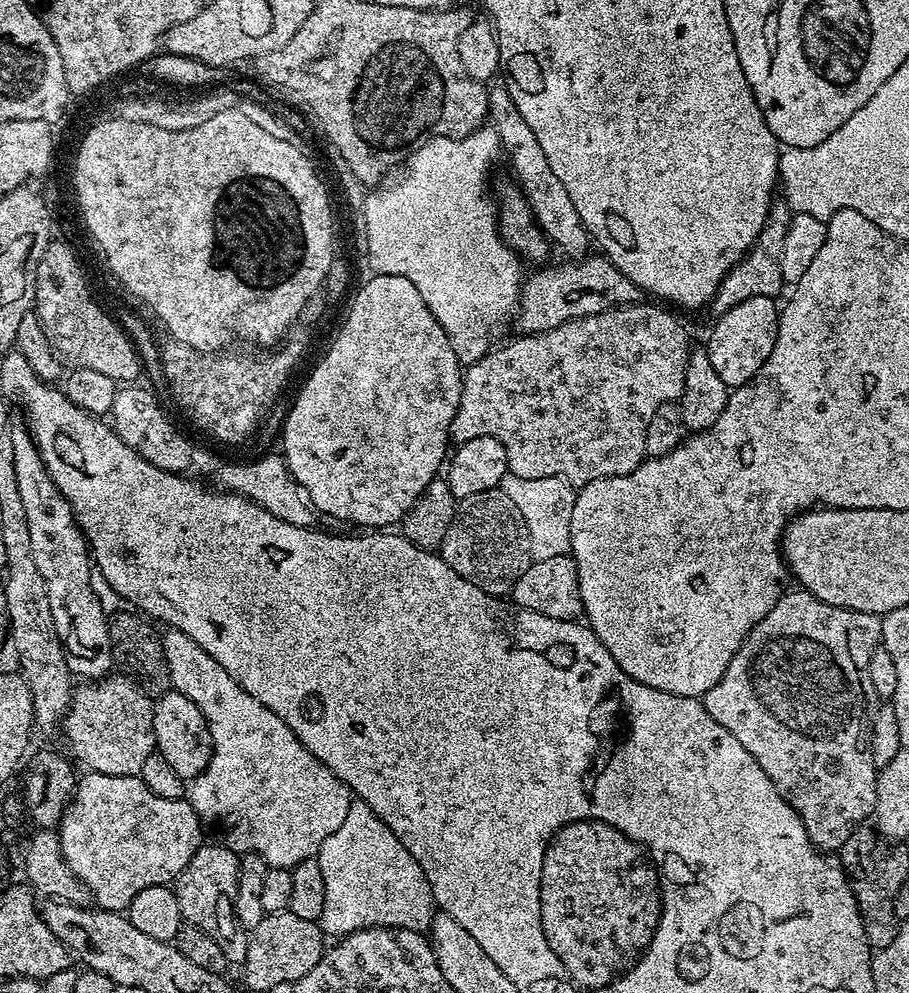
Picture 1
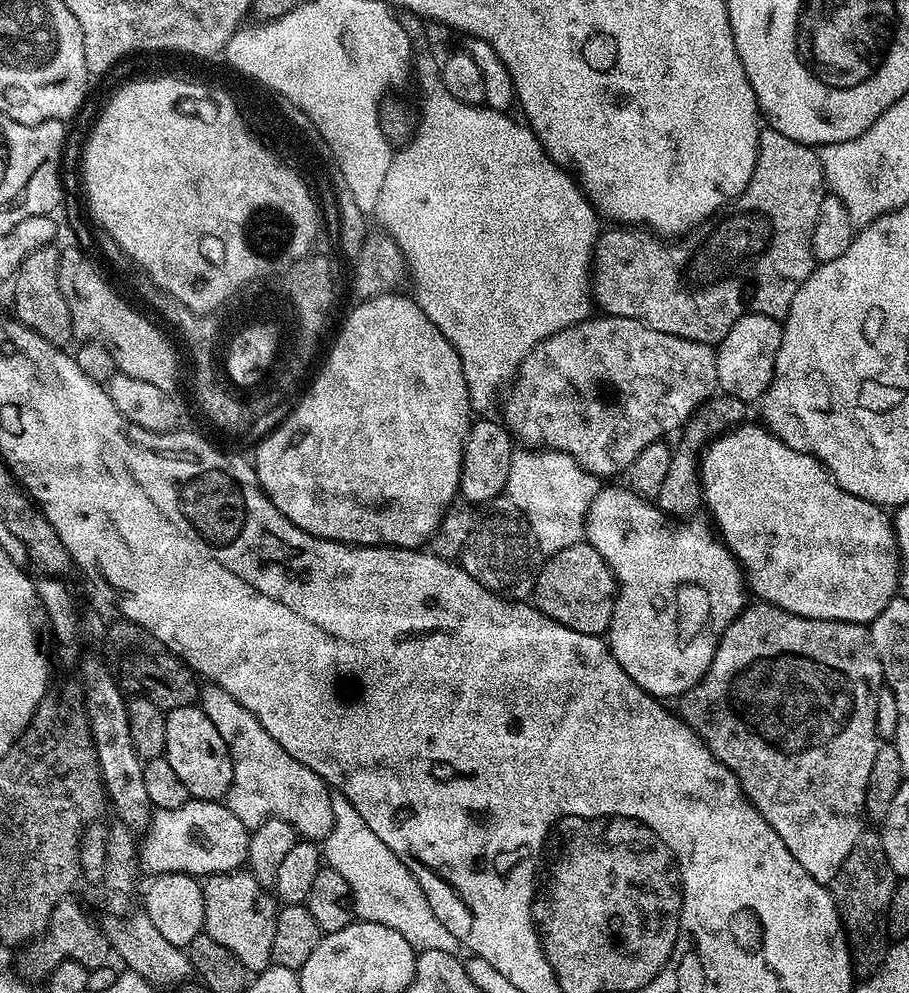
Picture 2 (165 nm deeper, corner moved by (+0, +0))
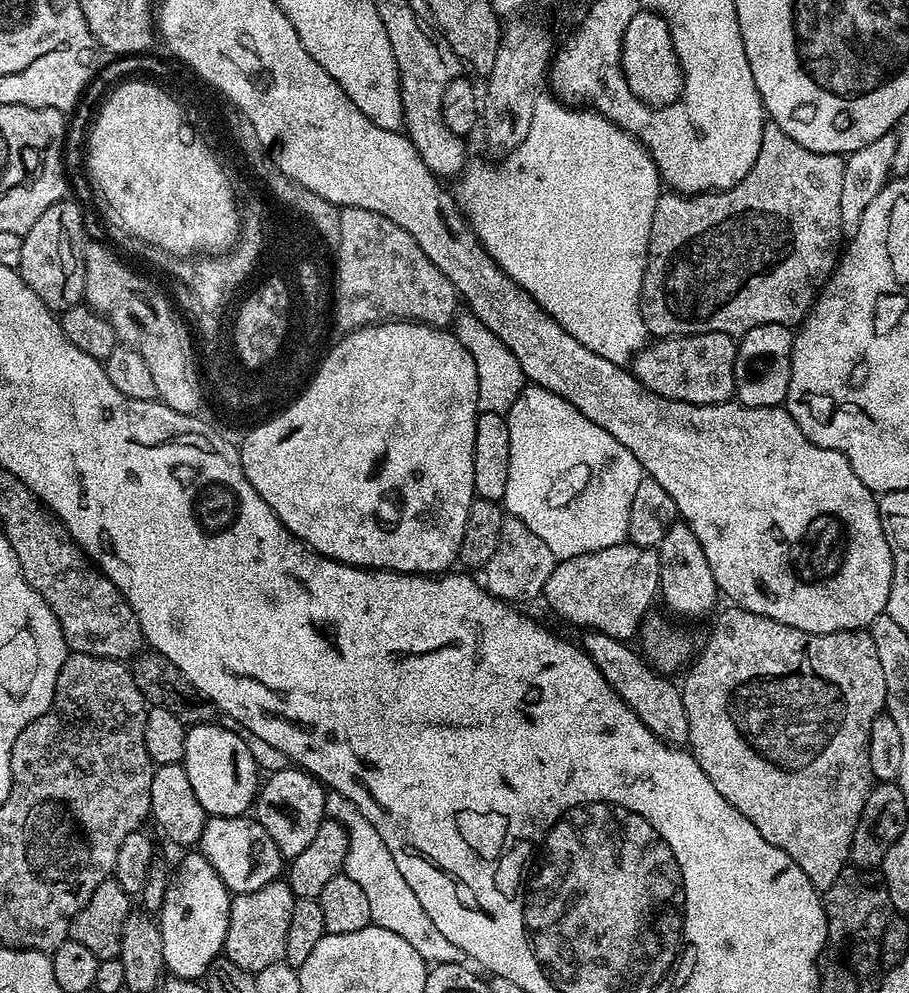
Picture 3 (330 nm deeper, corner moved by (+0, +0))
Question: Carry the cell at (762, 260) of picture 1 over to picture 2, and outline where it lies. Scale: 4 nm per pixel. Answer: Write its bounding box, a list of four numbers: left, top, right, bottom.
[590,126,826,346]

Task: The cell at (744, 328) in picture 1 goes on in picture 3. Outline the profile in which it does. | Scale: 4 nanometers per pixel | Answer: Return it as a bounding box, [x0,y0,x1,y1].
[735,324,794,408]

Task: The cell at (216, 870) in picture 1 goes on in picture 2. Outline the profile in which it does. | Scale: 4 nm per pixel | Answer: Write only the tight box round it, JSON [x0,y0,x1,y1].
[202,870,278,973]

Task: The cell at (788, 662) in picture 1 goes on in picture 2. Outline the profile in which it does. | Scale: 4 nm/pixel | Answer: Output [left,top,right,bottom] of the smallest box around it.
[678,602,884,886]

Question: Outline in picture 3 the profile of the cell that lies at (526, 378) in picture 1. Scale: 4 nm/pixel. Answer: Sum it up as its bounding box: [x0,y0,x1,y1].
[630,332,736,404]

